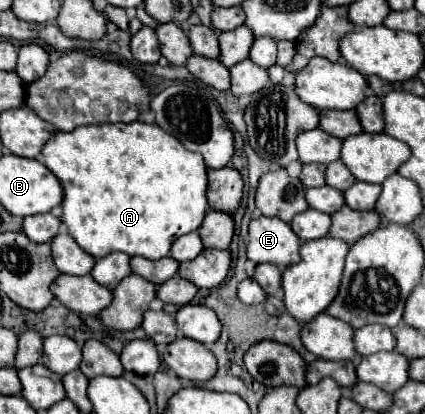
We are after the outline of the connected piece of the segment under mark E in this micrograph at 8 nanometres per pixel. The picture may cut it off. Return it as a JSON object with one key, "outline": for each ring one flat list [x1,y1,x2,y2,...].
{"outline":[[270,217,252,219,248,225,246,255,254,263,272,263,288,267,300,261,300,239,288,223]]}

